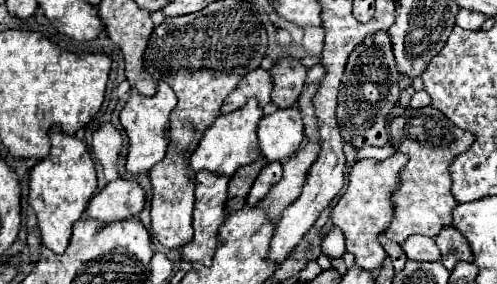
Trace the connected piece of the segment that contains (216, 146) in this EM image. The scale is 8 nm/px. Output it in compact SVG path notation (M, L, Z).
M248 98L248 102L230 114L222 114L216 118L216 122L204 132L196 152L190 158L190 166L200 172L200 170L210 170L216 174L226 174L232 176L240 166L246 166L254 162L260 156L260 146L258 146L258 122L264 116L262 108L258 106L256 98Z

